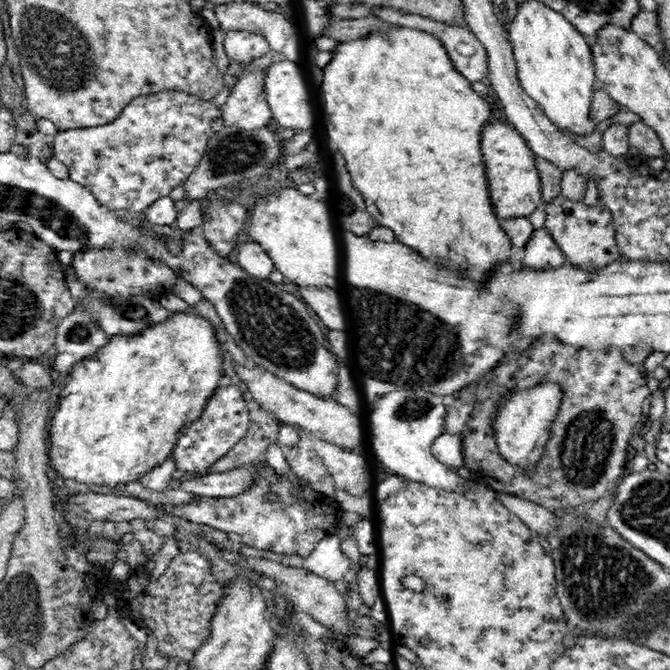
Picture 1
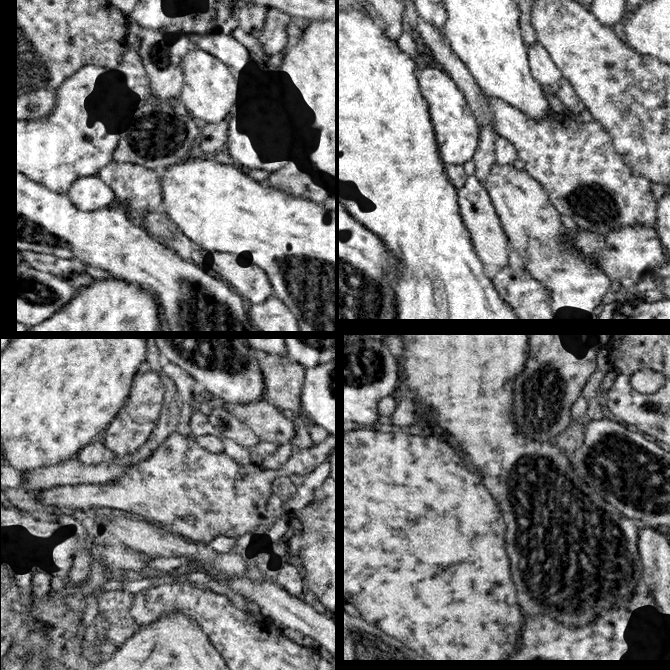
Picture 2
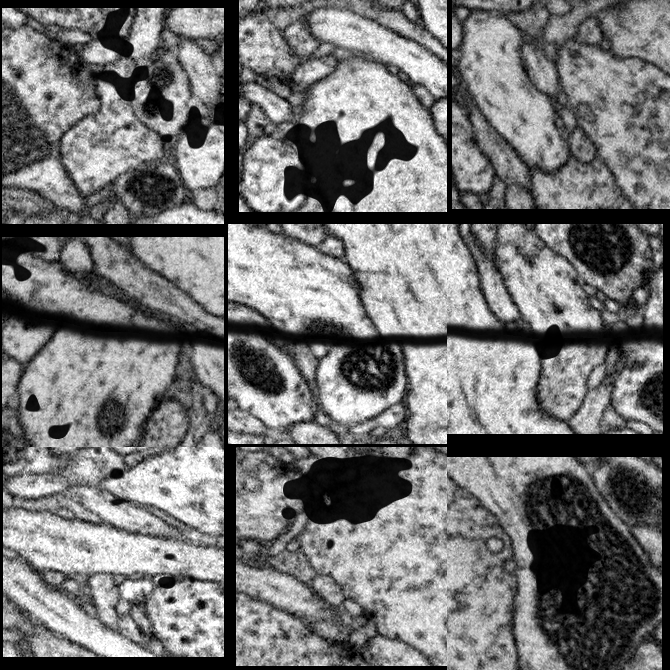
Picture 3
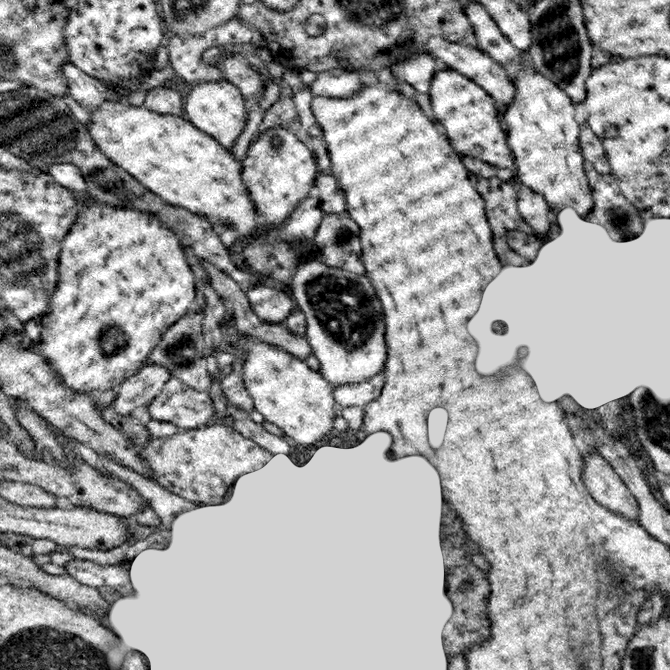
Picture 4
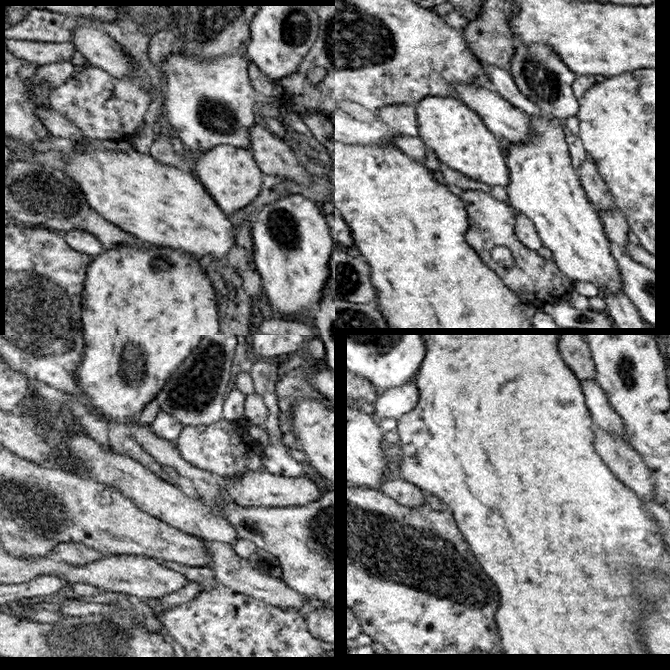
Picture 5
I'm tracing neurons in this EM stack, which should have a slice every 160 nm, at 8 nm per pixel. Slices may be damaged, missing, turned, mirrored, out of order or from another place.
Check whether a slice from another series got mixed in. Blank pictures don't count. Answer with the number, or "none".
none

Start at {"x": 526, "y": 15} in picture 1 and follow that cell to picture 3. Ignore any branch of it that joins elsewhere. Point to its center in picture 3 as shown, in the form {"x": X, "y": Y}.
{"x": 491, "y": 63}

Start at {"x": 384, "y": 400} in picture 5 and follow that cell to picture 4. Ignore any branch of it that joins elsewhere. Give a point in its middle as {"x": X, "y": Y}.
{"x": 348, "y": 395}

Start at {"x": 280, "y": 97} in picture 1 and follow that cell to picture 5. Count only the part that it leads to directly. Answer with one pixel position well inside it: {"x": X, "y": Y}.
{"x": 232, "y": 176}

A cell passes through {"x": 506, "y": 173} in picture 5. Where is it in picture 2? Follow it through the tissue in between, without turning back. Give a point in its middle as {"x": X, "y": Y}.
{"x": 459, "y": 134}

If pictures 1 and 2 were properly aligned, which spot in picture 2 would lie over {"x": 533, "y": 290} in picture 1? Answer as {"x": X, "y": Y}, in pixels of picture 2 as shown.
{"x": 471, "y": 242}

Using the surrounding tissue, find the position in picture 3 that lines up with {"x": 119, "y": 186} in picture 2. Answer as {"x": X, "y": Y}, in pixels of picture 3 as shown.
{"x": 114, "y": 257}

